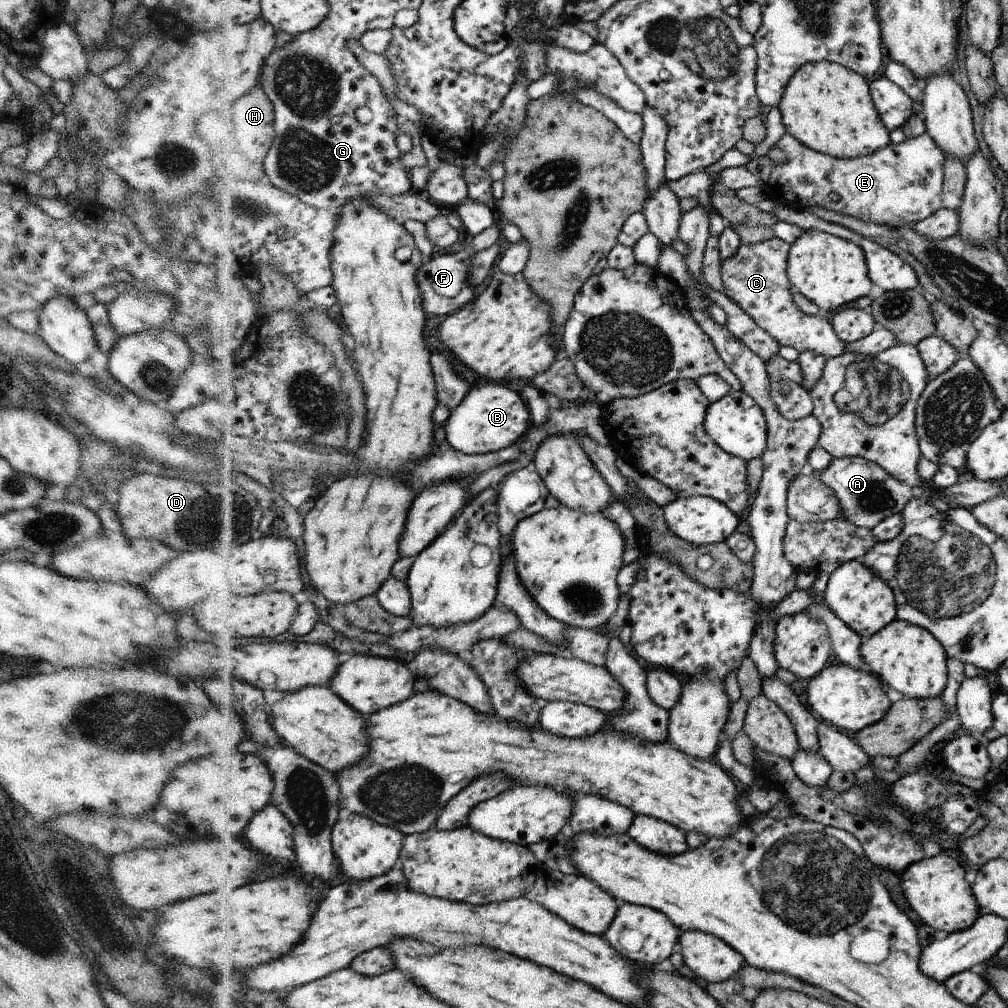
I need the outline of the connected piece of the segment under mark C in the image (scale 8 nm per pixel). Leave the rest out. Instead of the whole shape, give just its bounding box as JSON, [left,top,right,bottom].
[720,236,846,360]

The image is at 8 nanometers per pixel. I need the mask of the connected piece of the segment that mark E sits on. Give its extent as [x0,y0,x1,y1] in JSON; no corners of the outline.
[780,133,946,227]

